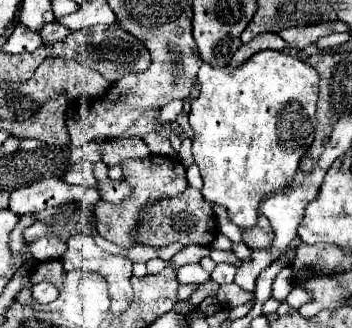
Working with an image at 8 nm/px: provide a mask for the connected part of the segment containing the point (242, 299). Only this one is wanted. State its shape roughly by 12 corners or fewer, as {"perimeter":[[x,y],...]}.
{"perimeter":[[222,285],[216,299],[236,307],[252,299],[254,293],[238,285]]}

